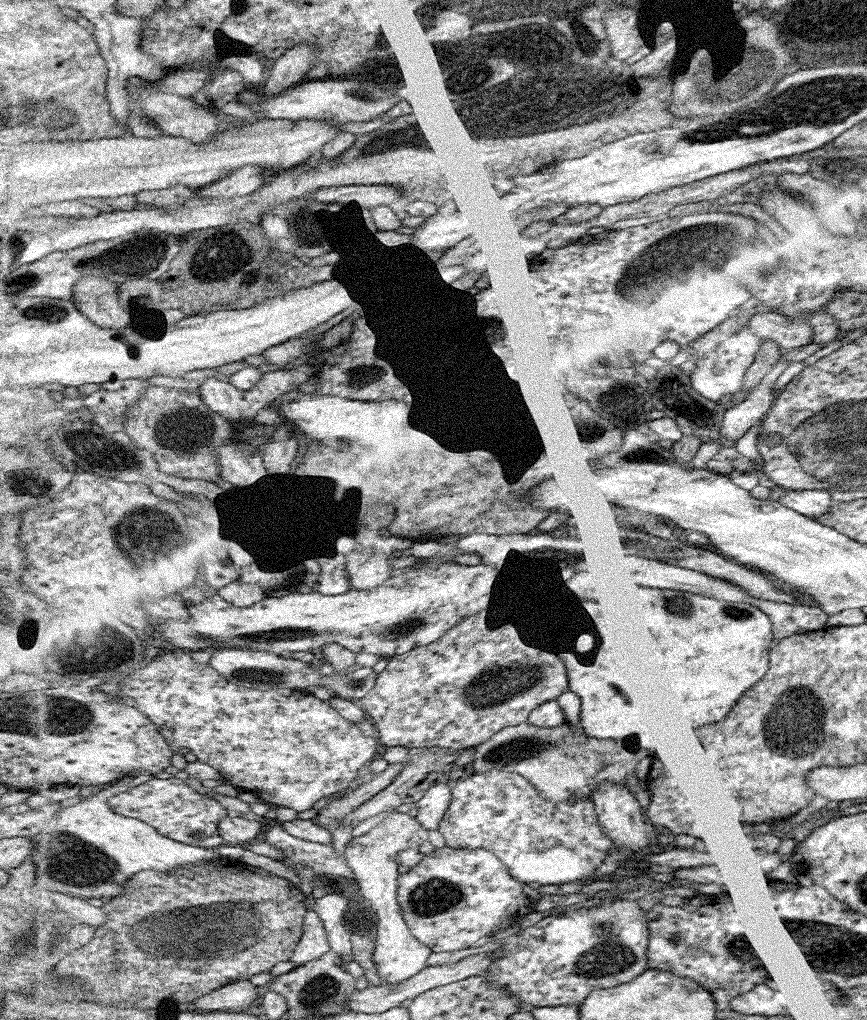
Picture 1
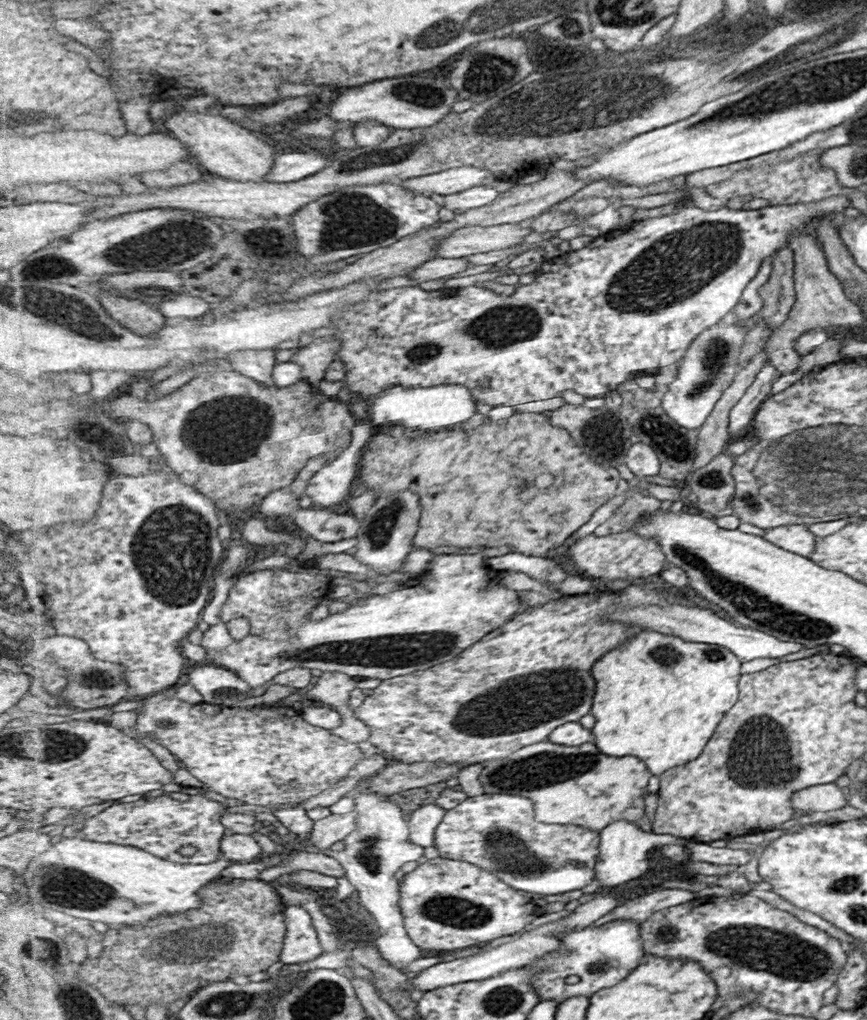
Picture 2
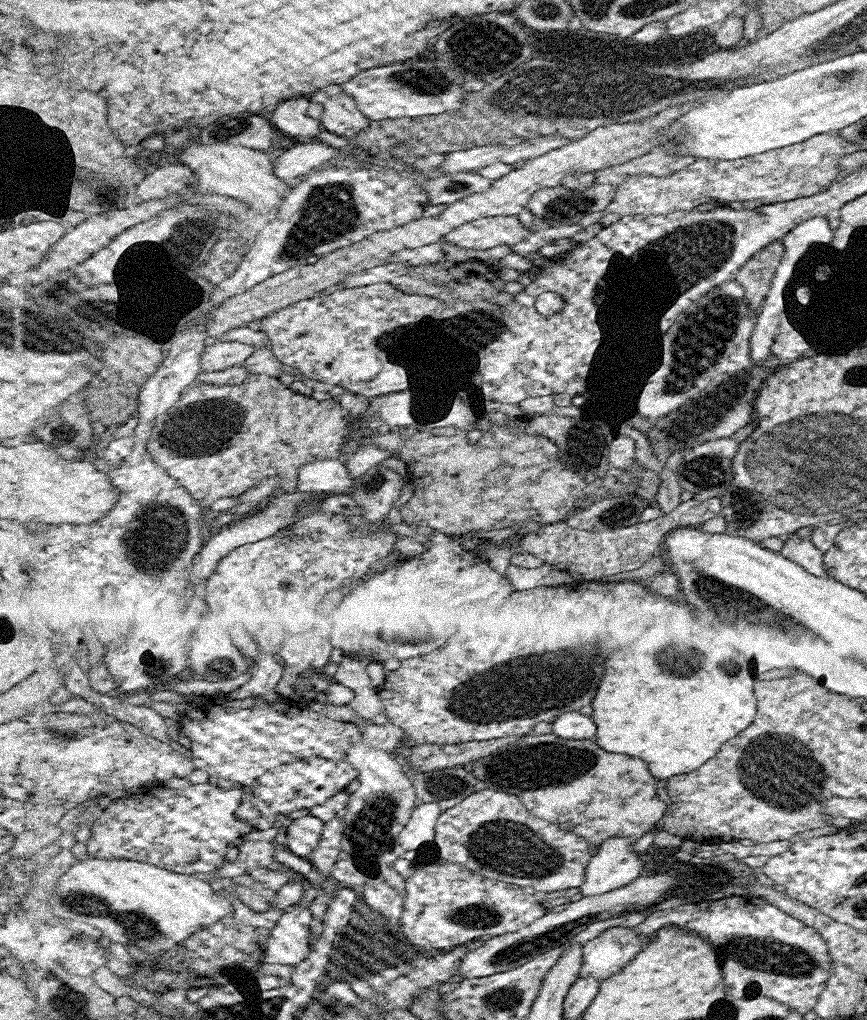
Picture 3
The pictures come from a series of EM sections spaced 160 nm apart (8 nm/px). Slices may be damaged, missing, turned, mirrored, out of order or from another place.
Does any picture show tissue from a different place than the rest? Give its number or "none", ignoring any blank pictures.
none

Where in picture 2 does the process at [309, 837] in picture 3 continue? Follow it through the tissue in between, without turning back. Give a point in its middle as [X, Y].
[265, 756]

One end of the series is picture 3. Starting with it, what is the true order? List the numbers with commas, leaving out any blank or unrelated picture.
3, 2, 1

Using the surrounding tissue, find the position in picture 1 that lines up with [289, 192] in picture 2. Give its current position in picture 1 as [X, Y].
[251, 196]

